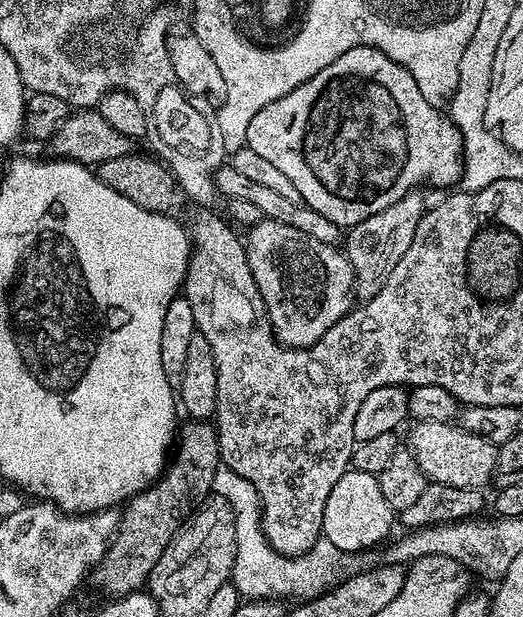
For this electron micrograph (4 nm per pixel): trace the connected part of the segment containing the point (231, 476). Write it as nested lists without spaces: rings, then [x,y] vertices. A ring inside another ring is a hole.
[[[225,468],[219,469],[214,478],[213,493],[217,497],[228,500],[228,504],[234,513],[236,520],[236,560],[234,561],[234,572],[232,585],[238,589],[239,595],[246,600],[287,600],[286,598],[298,598],[296,600],[309,600],[317,598],[320,594],[334,587],[335,584],[345,582],[347,578],[360,573],[361,570],[373,570],[376,559],[373,553],[362,552],[349,554],[346,550],[336,548],[336,544],[320,540],[306,554],[297,554],[295,558],[286,558],[283,554],[277,554],[268,544],[268,540],[262,531],[262,506],[258,502],[258,493],[248,480],[242,476],[236,476],[236,472]]]

